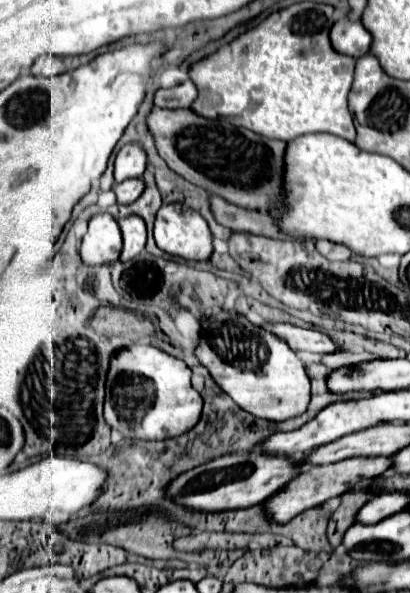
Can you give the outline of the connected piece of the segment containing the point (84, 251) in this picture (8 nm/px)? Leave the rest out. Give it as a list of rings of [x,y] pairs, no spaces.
[[[108,213],[94,215],[88,223],[88,231],[82,237],[80,257],[84,263],[108,265],[120,257],[122,251],[122,235],[116,219]]]

